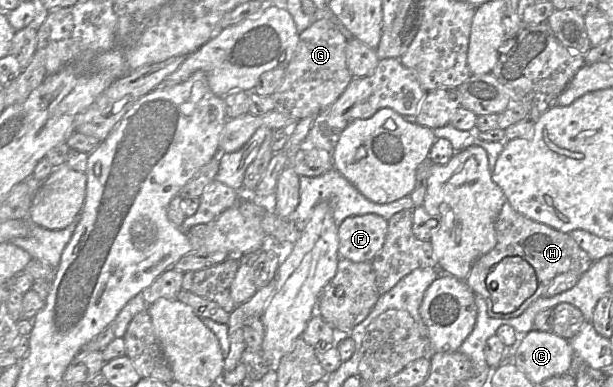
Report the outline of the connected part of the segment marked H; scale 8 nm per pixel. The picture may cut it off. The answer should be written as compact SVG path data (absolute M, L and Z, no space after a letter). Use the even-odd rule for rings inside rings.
M507 201L503 204L502 209L497 216L495 230L495 247L476 260L469 275L466 277L466 283L474 294L478 294L485 299L487 310L491 317L507 319L520 316L531 304L544 294L545 290L556 276L566 272L574 272L578 275L582 275L593 264L589 255L575 242L570 234L560 232L545 224L526 218L516 212ZM509 256L519 256L535 269L538 287L536 292L517 310L510 313L494 312L492 297L486 286L486 279L494 267L502 259Z

